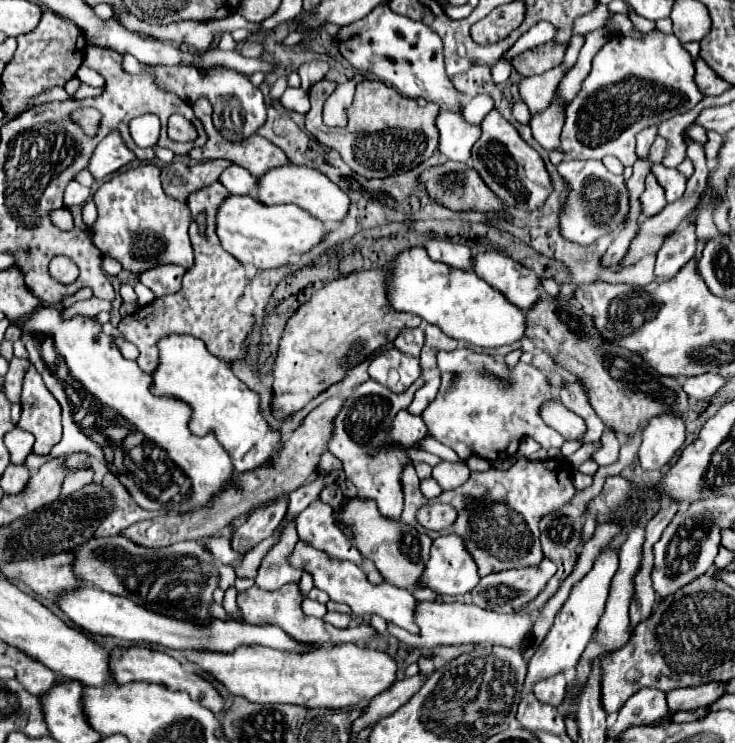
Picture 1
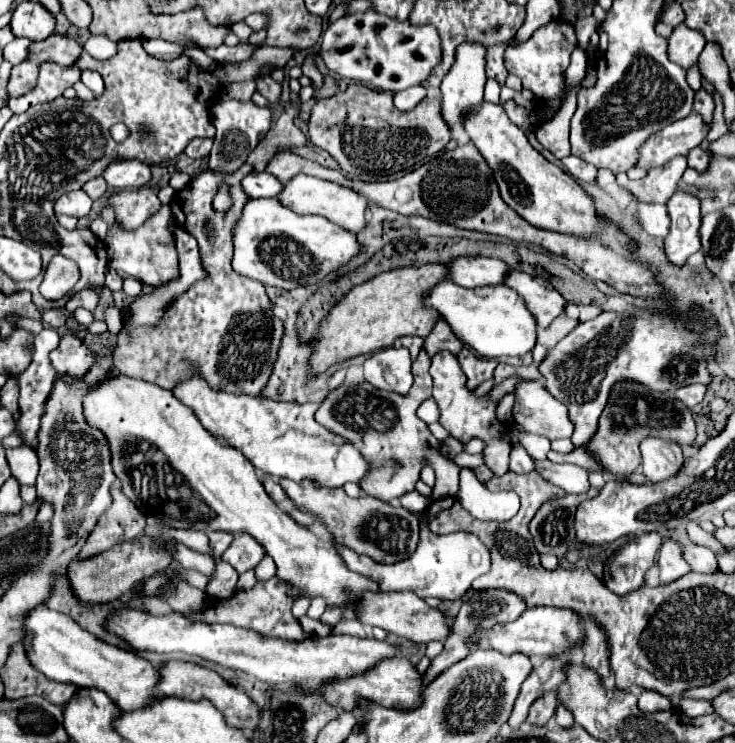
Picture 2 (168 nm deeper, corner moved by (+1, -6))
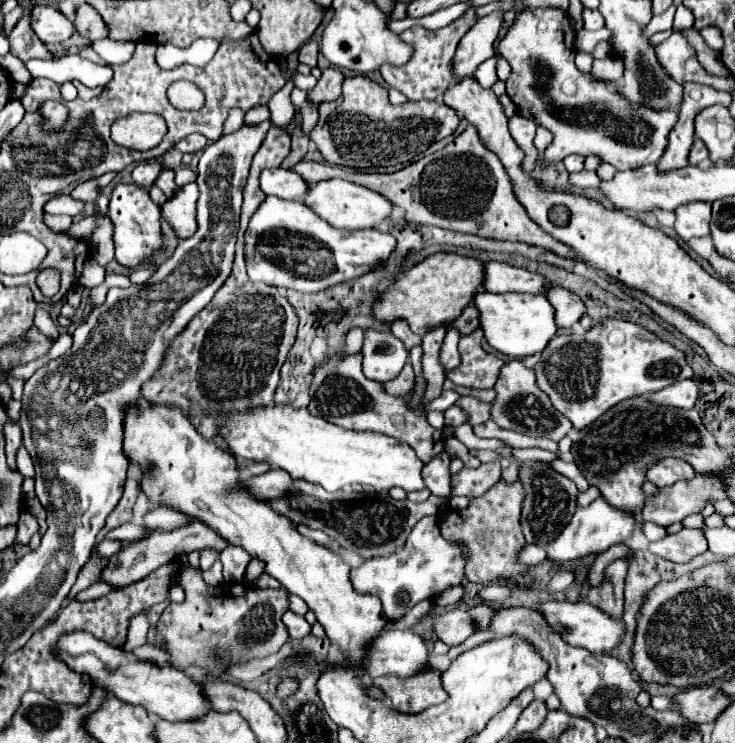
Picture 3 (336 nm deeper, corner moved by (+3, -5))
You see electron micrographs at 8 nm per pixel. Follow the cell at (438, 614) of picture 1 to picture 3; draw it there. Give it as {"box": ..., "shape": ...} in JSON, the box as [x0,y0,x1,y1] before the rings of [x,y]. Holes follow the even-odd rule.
{"box":[537,601,625,653],"shape":[[[547,601],[537,611],[545,617],[547,625],[563,637],[565,643],[569,643],[573,647],[583,647],[583,649],[587,649],[591,653],[611,651],[619,643],[619,639],[621,639],[621,635],[625,631],[623,621],[615,621],[615,619],[607,617],[607,613],[603,613],[601,609],[595,609],[587,601],[577,601],[577,603],[571,603],[571,601]]]}

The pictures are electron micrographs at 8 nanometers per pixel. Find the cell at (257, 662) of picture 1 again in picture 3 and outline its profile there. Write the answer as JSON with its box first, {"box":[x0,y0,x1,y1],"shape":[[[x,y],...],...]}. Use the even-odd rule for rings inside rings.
{"box":[373,667,447,713],"shape":[[[427,667],[425,671],[411,677],[379,677],[373,685],[379,687],[391,701],[393,709],[399,713],[419,713],[431,705],[439,705],[447,699],[441,687],[441,671],[437,667]]]}

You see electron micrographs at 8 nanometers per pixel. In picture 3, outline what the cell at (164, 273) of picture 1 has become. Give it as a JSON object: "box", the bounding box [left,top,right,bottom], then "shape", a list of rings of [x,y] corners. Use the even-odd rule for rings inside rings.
{"box":[109,183,165,269],"shape":[[[119,183],[109,201],[109,217],[113,223],[113,243],[115,243],[115,261],[127,269],[139,269],[141,265],[155,263],[151,257],[165,247],[161,231],[161,209],[149,197],[149,193],[133,183]]]}

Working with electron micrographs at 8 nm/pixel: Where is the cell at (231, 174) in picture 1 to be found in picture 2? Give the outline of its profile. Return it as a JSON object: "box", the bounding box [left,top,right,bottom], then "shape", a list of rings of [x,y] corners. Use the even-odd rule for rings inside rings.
{"box":[243,172,283,198],"shape":[[[251,172],[247,178],[243,178],[243,188],[251,198],[265,198],[277,196],[283,190],[283,184],[269,172]]]}

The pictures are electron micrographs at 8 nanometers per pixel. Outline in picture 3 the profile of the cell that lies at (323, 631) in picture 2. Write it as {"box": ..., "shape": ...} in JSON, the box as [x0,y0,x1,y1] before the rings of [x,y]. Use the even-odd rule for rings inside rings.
{"box":[283,611,311,639],"shape":[[[287,611],[283,615],[283,623],[287,625],[291,639],[303,639],[305,635],[311,635],[311,625],[305,621],[305,617],[295,615],[293,611]]]}

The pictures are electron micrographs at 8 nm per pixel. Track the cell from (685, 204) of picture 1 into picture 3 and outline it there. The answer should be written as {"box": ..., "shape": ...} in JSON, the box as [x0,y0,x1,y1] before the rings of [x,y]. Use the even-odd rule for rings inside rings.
{"box":[689,139,709,165],"shape":[[[695,139],[693,147],[691,147],[691,153],[689,153],[689,163],[691,163],[691,165],[701,165],[701,163],[703,163],[707,157],[709,157],[707,147],[703,145],[703,141]]]}

